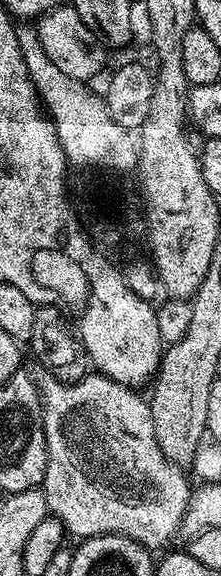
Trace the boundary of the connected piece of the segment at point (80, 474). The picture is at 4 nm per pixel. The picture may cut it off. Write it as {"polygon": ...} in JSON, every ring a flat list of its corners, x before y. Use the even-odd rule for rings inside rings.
{"polygon":[[40,371,35,374,40,392,40,408,44,411,44,438,48,462,43,490,51,516,64,524,76,539,117,533,134,539,149,551,163,550,172,536,181,532,193,486,184,478,185,470,175,465,158,447,154,435,151,404,139,397,135,388,118,383,95,371,80,381,65,383,54,375]]}

